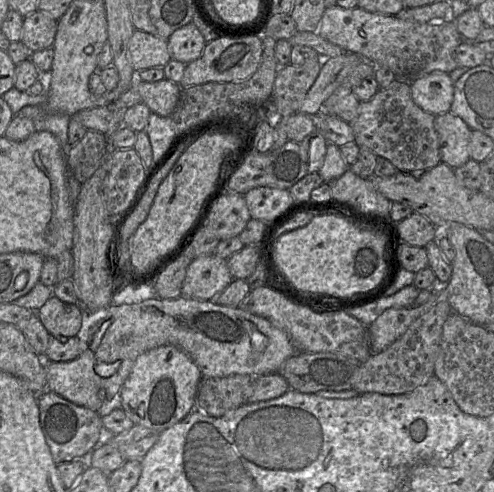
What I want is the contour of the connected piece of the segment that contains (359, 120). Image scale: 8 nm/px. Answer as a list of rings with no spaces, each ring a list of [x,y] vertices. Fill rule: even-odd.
[[[396,79],[387,88],[380,88],[370,100],[360,102],[357,117],[349,123],[354,133],[354,141],[360,148],[367,148],[378,157],[386,158],[399,172],[419,174],[441,163],[434,119],[434,115],[425,112],[414,103],[410,82]]]

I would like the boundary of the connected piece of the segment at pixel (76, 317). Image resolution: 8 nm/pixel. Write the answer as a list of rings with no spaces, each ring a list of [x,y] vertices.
[[[54,295],[37,313],[47,331],[59,340],[76,336],[82,326],[80,305],[63,302]]]

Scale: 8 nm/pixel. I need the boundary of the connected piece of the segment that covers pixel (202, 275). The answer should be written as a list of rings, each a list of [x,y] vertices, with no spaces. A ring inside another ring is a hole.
[[[216,254],[200,256],[187,268],[181,296],[215,300],[232,281],[227,259]]]

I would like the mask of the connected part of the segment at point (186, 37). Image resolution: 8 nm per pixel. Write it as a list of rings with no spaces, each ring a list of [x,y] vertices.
[[[192,22],[175,30],[167,41],[171,57],[185,64],[197,59],[206,45],[204,37]]]

